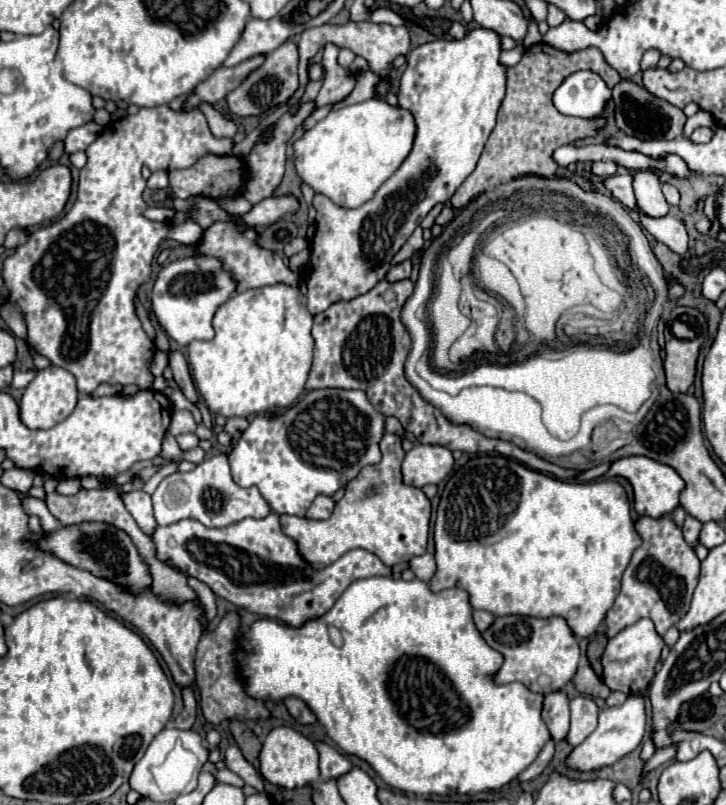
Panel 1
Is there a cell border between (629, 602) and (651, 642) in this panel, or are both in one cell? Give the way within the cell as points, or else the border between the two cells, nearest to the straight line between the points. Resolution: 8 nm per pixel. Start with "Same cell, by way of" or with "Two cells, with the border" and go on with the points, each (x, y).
Two cells, with the border (609, 639), (614, 638), (624, 628), (635, 624), (642, 618), (650, 618), (654, 623), (656, 632), (663, 636)

